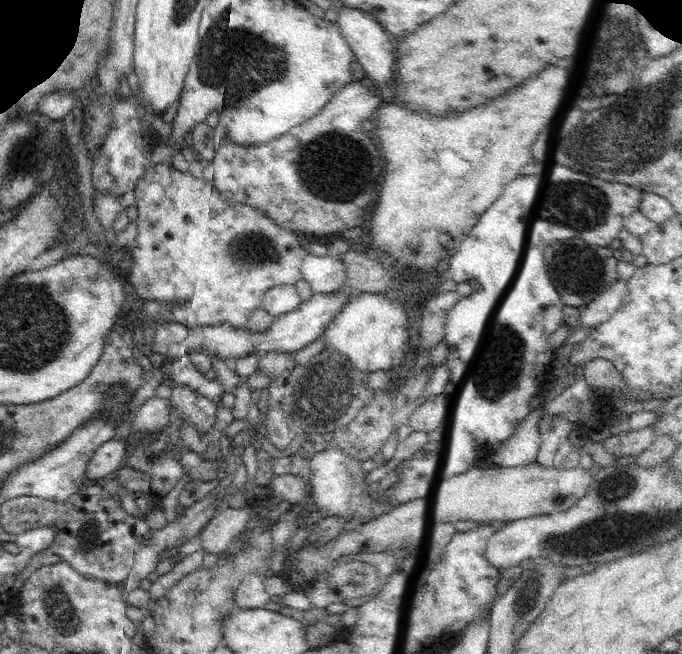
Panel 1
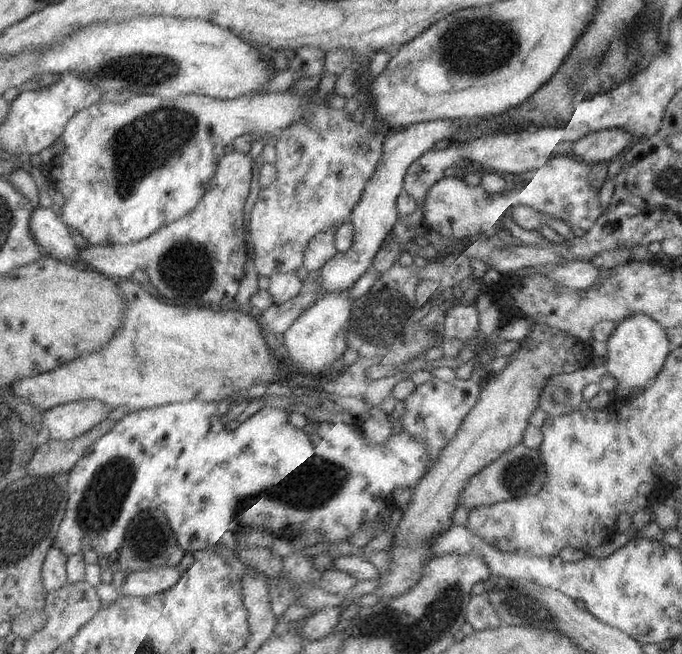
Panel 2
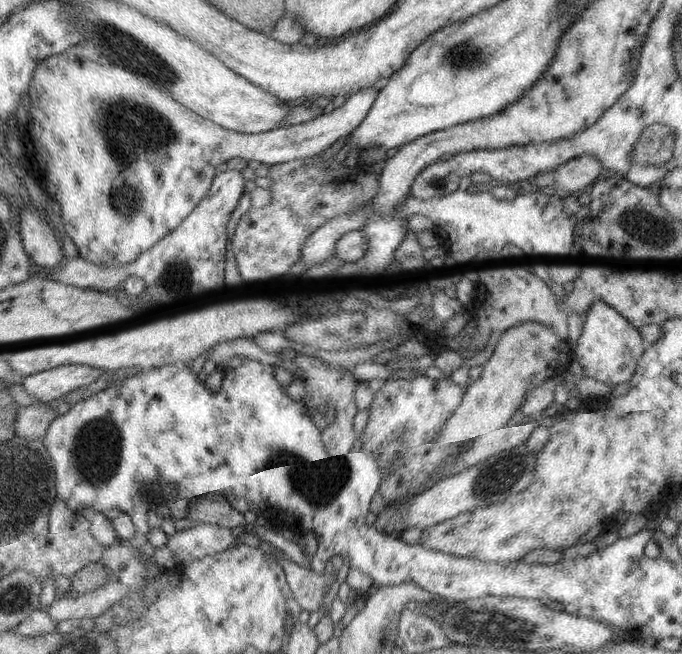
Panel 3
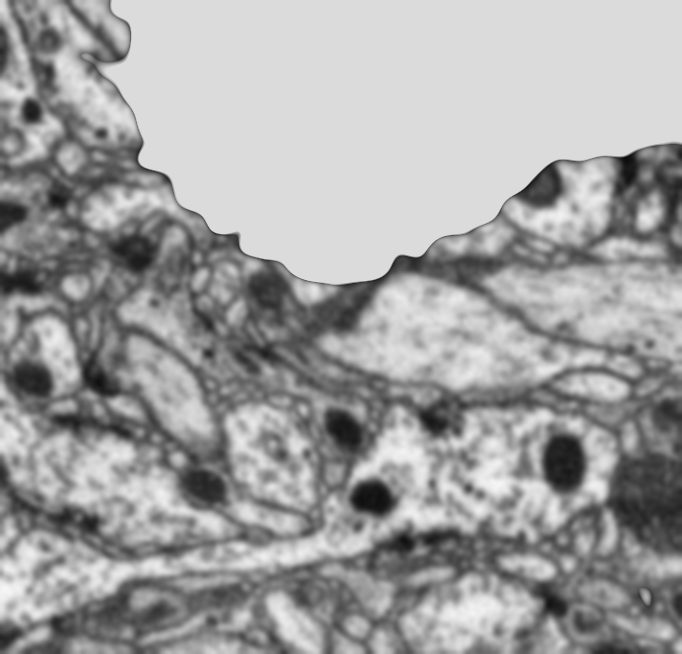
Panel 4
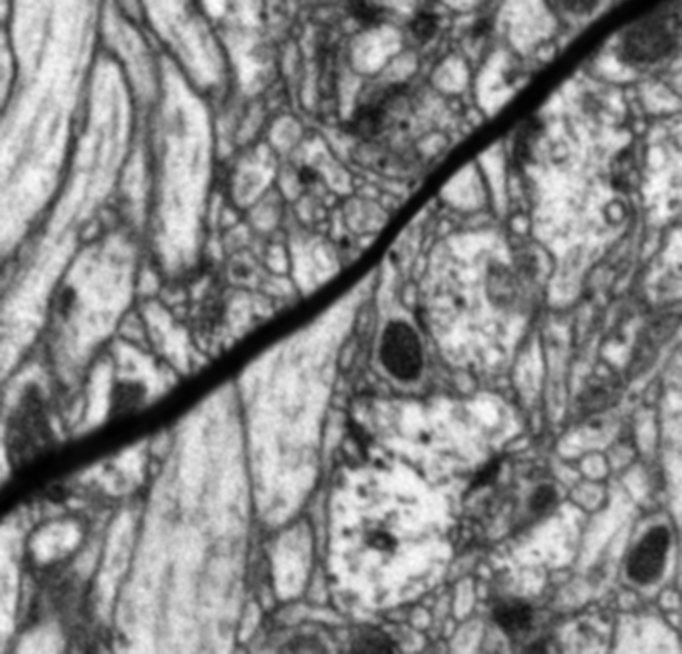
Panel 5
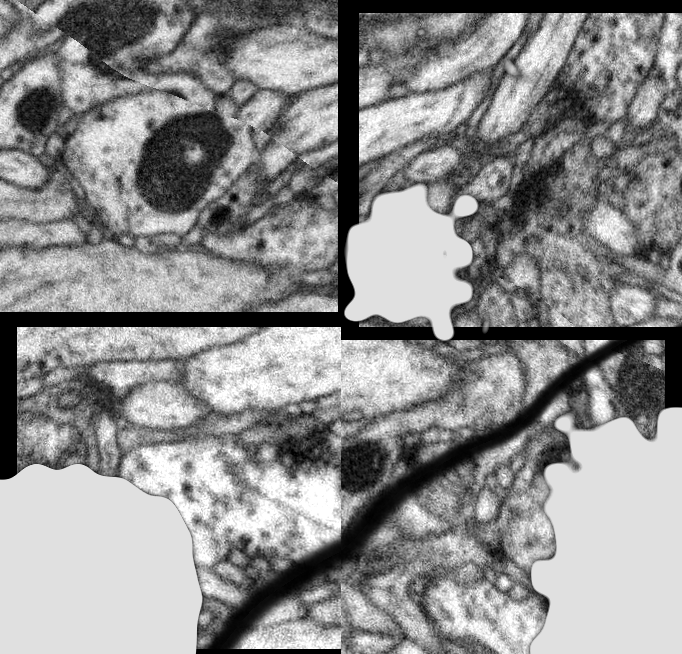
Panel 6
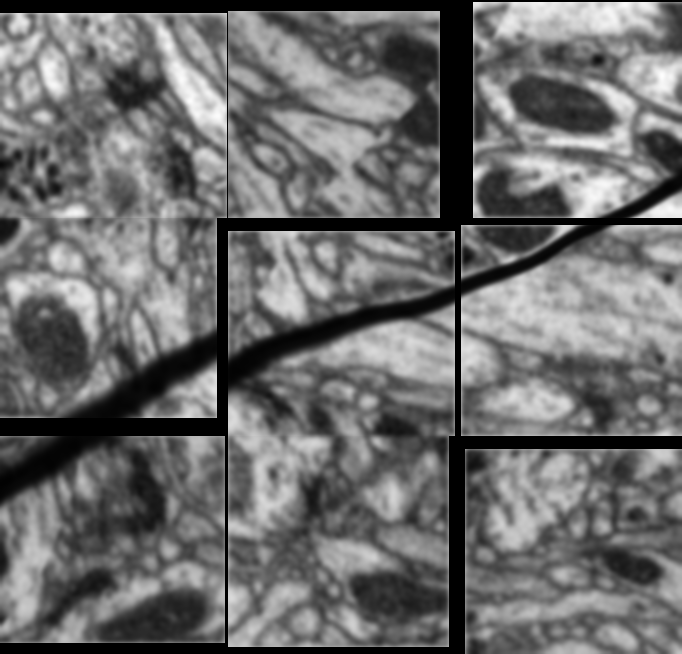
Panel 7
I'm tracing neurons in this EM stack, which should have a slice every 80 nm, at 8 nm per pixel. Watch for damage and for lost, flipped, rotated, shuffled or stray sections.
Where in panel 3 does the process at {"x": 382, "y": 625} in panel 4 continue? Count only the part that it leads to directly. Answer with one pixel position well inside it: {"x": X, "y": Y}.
{"x": 301, "y": 648}

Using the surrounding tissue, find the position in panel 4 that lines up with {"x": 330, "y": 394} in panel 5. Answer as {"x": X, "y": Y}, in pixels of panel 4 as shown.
{"x": 408, "y": 386}

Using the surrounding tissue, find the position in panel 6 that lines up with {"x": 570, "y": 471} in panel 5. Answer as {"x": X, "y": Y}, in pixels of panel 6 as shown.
{"x": 340, "y": 585}

